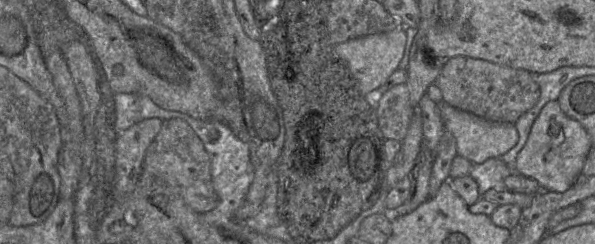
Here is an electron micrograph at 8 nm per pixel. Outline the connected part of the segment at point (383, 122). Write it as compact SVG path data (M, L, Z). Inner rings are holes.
M407 83L396 85L383 93L376 109L378 127L384 139L401 142L406 136L416 109L409 101Z

